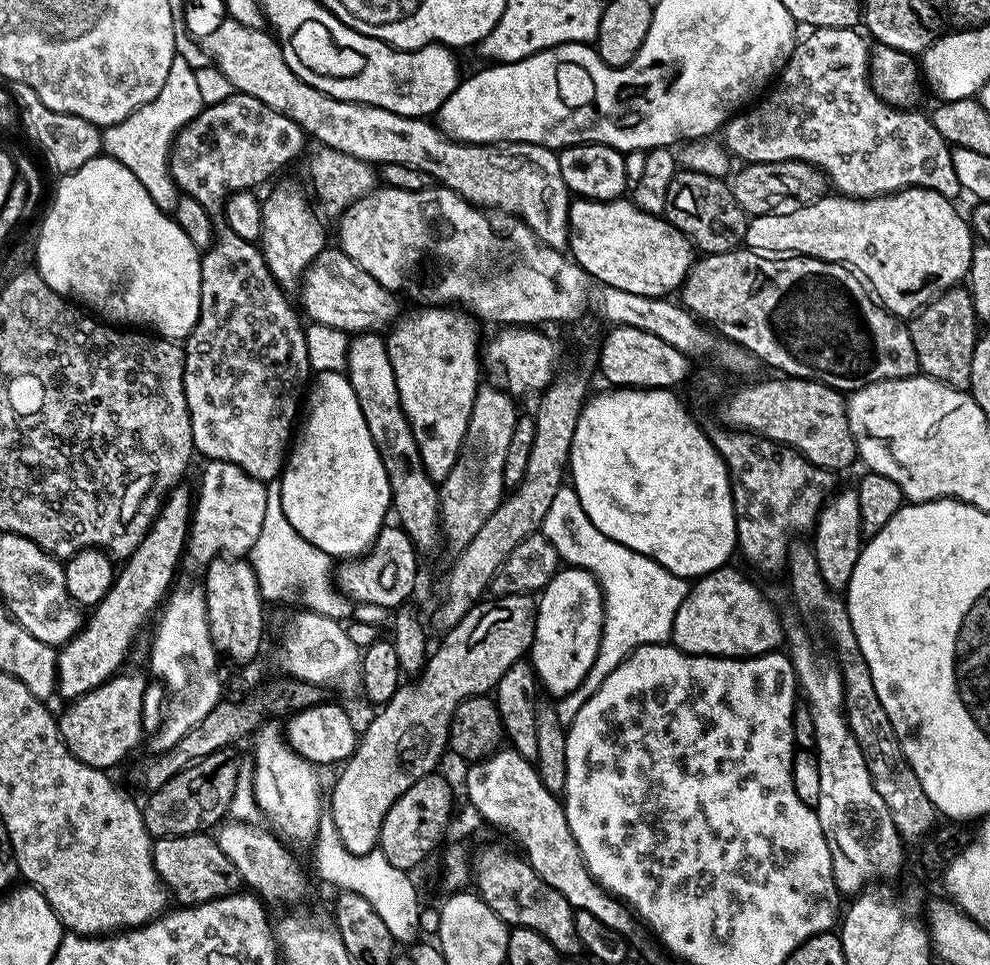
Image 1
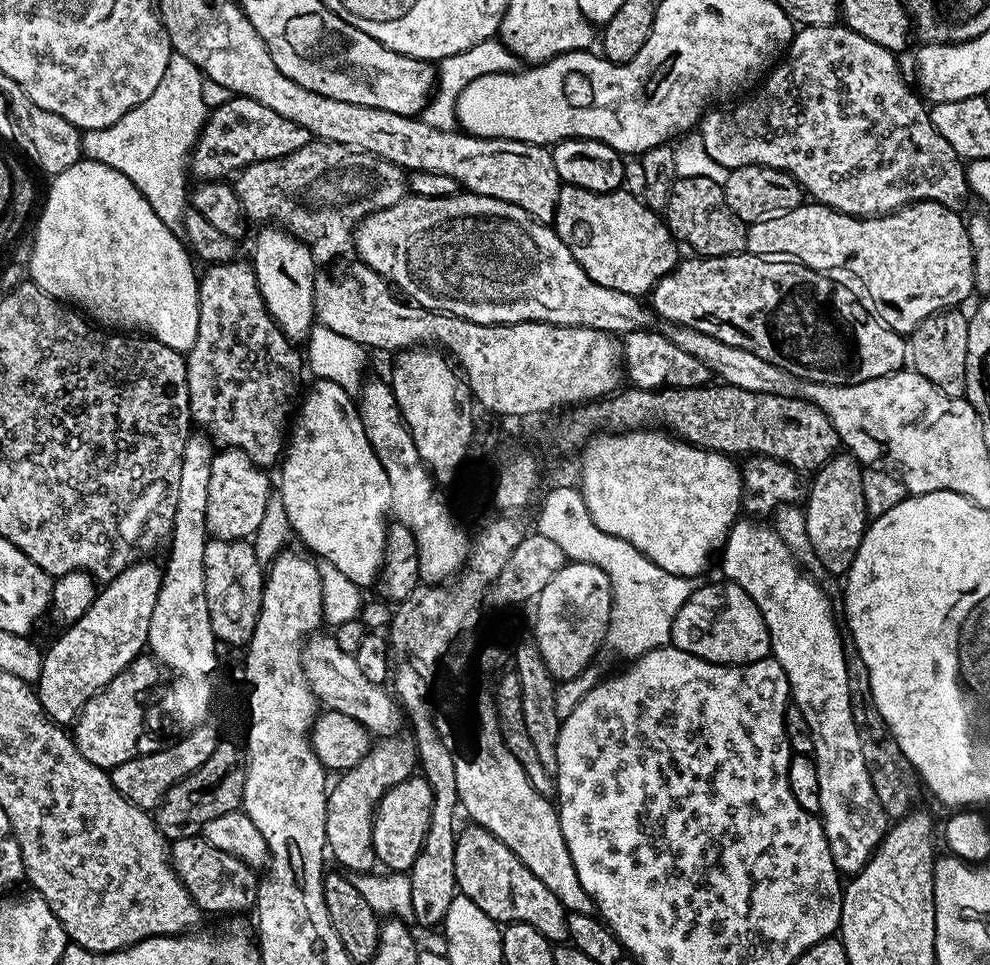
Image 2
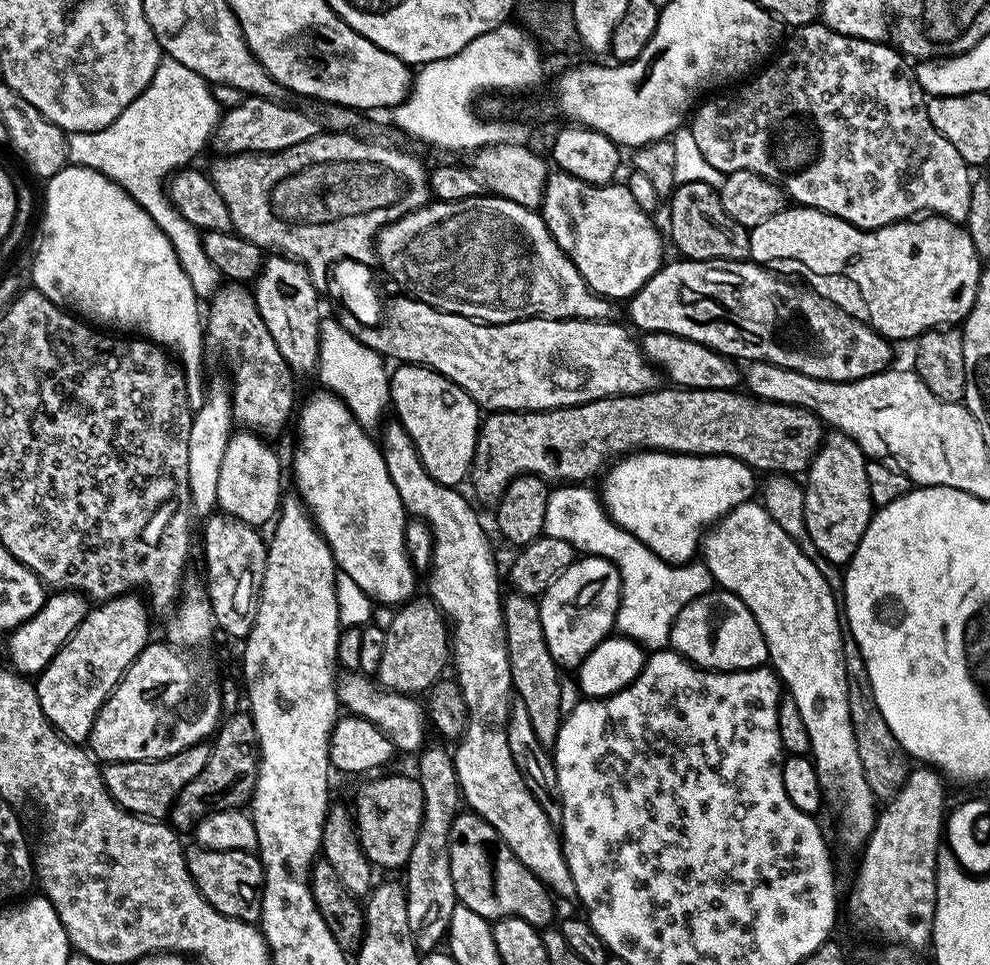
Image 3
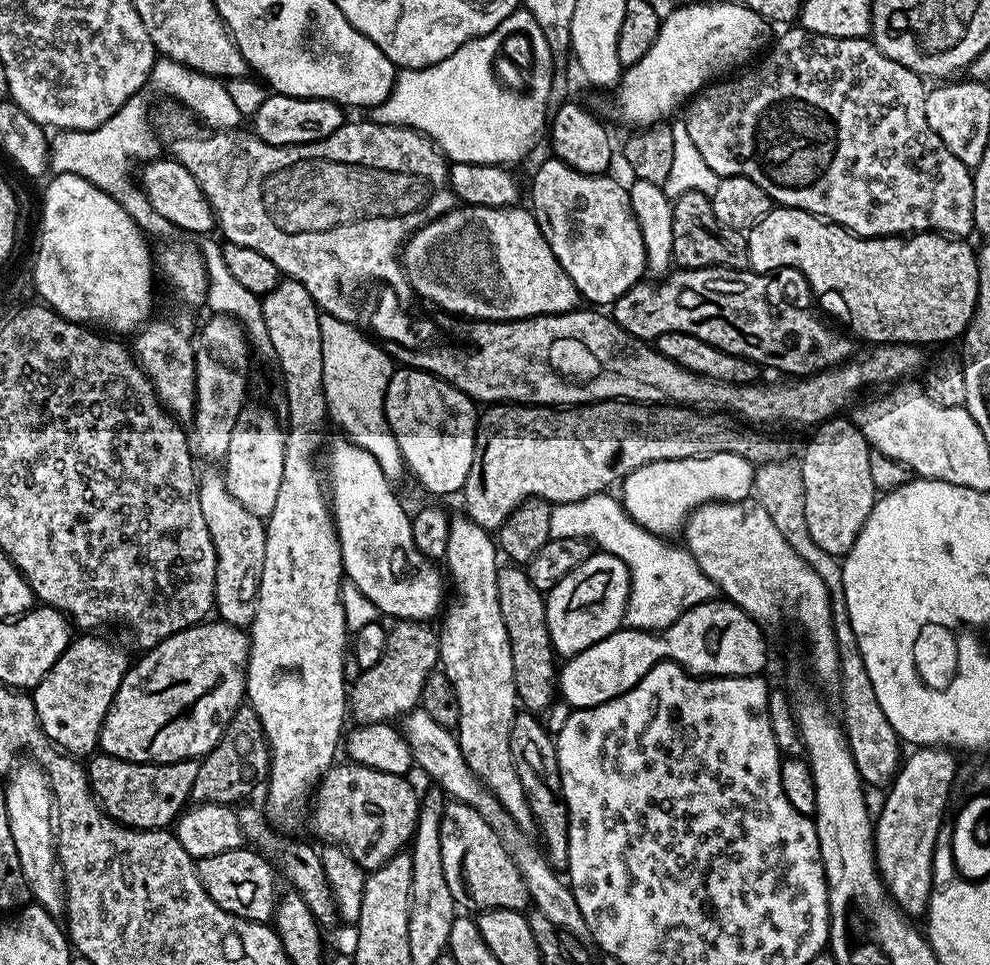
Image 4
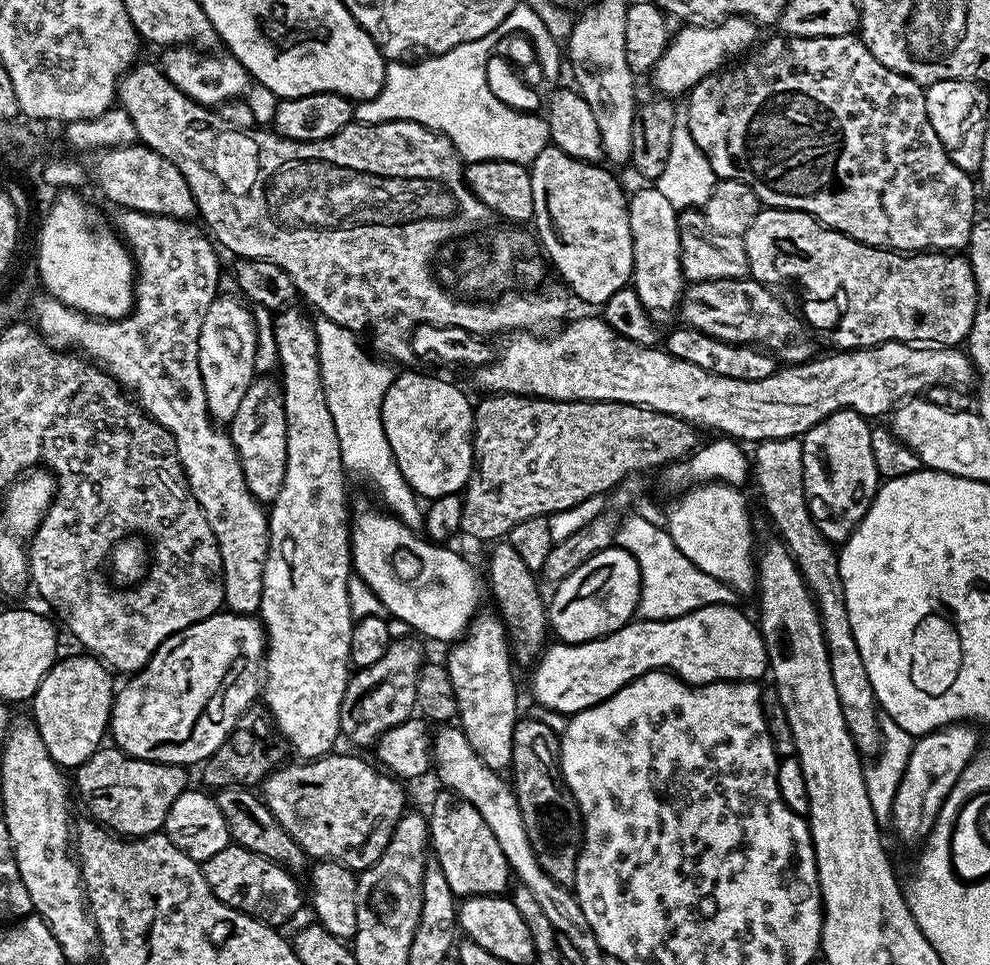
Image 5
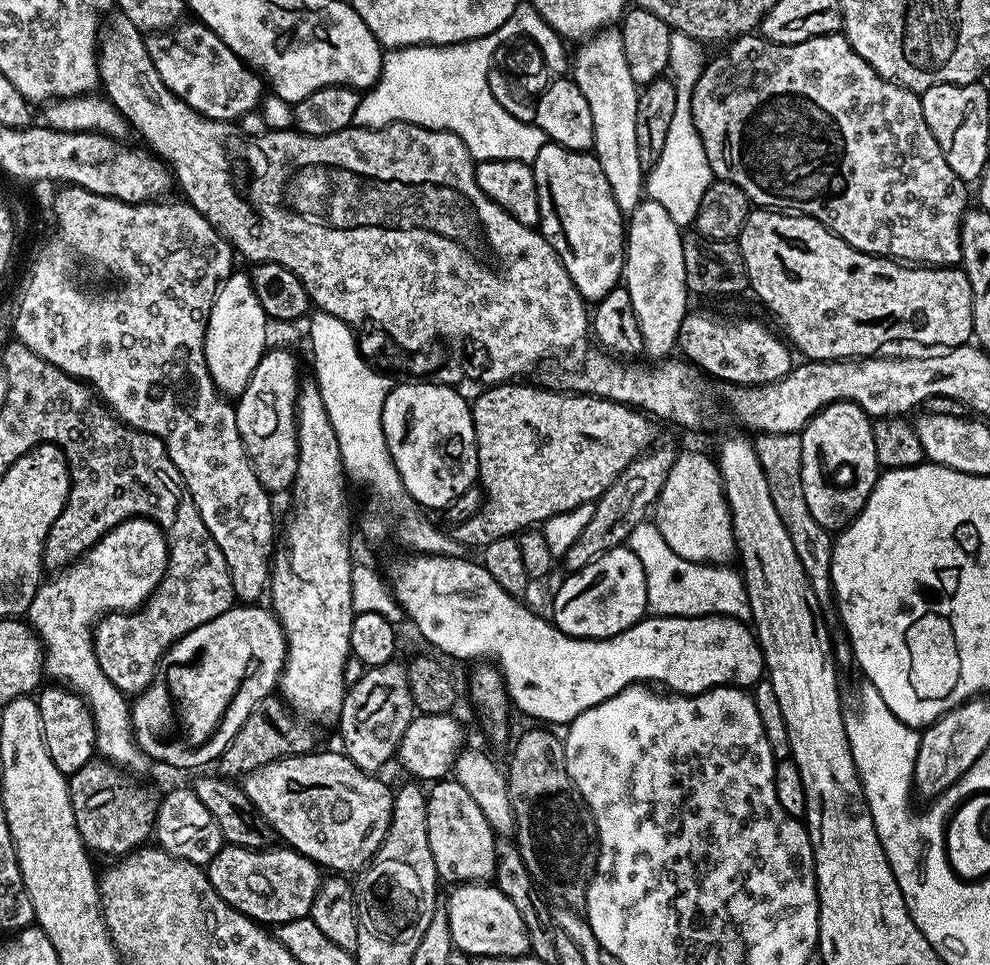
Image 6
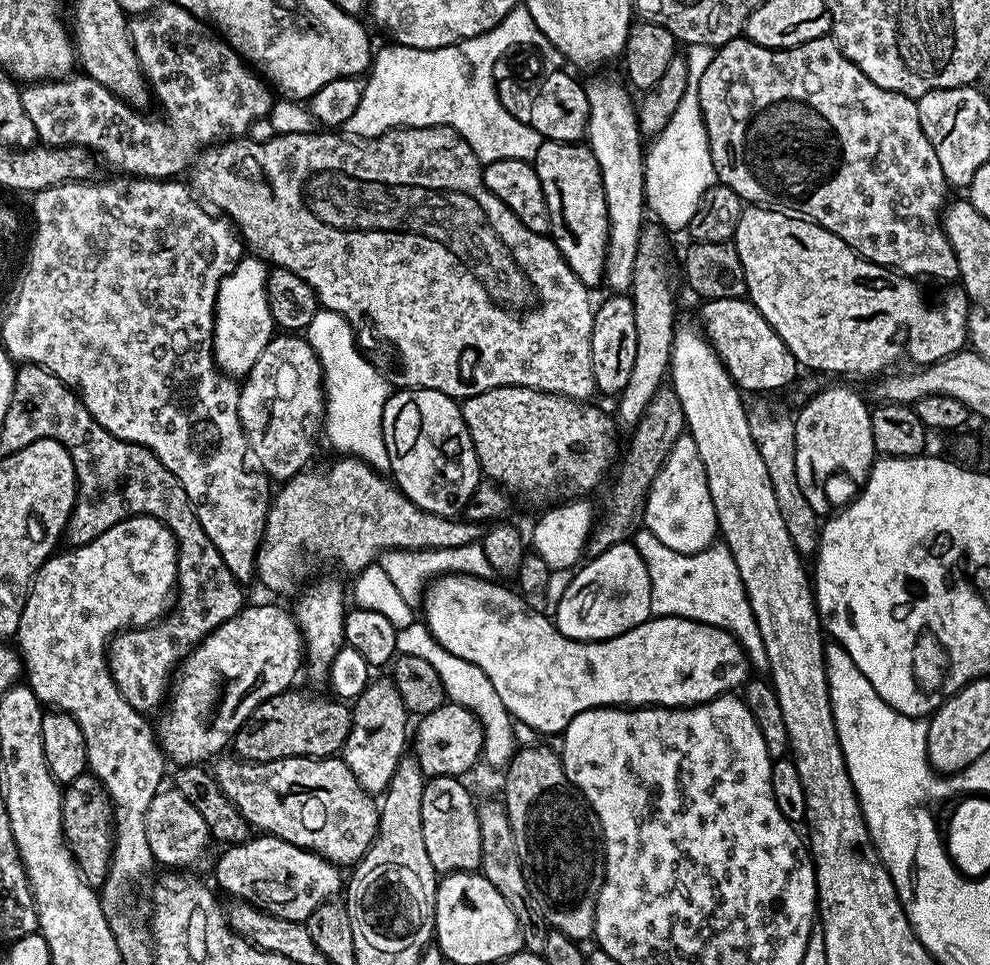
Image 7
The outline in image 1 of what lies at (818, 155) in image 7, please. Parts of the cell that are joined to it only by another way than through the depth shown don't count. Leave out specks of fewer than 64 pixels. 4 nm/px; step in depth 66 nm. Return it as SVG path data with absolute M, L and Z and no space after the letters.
M818 28L809 31L809 36L797 43L792 56L781 67L766 95L737 112L723 125L723 147L735 159L737 156L740 162L750 164L787 160L813 164L827 176L829 185L839 195L850 196L854 200L887 196L904 188L925 188L949 198L961 195L949 141L942 138L935 123L929 117L927 120L920 110L893 108L872 89L870 44L858 33L856 28Z

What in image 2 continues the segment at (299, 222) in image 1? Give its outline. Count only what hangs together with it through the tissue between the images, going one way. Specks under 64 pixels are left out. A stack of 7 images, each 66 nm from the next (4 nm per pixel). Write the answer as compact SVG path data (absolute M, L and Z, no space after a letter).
M264 226L260 233L256 236L256 245L252 248L252 256L250 255L250 263L254 274L258 278L258 290L262 294L262 298L266 302L268 307L268 313L274 318L274 322L282 330L282 334L287 340L293 342L304 342L308 339L308 331L312 329L314 323L314 317L316 314L316 304L312 299L314 298L314 290L316 289L316 277L318 275L318 265L315 258L312 256L312 251L308 248L307 244L303 240L299 240L296 236L293 236L291 232L279 227L279 226Z

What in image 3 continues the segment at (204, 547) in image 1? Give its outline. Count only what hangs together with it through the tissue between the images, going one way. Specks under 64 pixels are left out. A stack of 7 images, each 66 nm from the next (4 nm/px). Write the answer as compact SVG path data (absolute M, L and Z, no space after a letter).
M251 430L233 431L218 469L216 508L223 515L234 516L253 526L275 521L282 503L280 460L268 444L271 443L265 437Z

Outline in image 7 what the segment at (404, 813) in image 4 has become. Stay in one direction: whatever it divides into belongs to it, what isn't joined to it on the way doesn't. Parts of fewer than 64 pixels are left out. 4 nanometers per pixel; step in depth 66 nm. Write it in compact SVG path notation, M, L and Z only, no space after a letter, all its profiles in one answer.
M291 756L257 764L224 759L215 761L217 786L253 829L307 848L337 866L352 866L364 857L376 836L380 810L343 759Z

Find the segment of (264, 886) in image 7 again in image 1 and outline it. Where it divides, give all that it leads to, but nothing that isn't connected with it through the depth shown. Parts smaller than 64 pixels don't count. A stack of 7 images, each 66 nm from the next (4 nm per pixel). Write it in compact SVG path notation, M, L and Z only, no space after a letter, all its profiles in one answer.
M203 831L188 836L162 836L152 845L154 870L171 899L180 906L191 906L217 900L219 896L233 896L241 891L242 881L234 862L218 850L218 842Z

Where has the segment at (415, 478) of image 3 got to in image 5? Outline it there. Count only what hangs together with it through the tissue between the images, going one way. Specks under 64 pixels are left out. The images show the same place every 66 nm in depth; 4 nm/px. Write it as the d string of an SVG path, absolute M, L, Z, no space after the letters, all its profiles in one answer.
M481 611L479 615L473 619L472 623L468 626L468 631L464 633L463 637L451 645L452 648L448 652L448 660L446 659L446 667L450 674L450 682L454 682L454 694L458 698L458 710L456 711L458 717L458 727L464 731L466 738L470 742L470 746L474 746L474 754L478 754L478 758L482 758L482 762L490 770L503 773L505 770L512 767L512 747L514 746L514 726L518 719L518 713L516 713L516 676L512 673L514 669L514 656L510 651L510 638L506 633L503 621L497 615L494 615L491 611Z

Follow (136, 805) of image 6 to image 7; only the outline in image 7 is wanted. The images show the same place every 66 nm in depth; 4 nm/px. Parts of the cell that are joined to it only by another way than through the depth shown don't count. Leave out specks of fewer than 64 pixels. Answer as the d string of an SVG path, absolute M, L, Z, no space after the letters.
M91 774L74 778L63 789L62 795L62 826L64 839L68 849L72 851L76 865L88 883L93 886L103 885L108 877L108 867L112 861L112 842L114 839L110 829L113 827L112 802L108 799L108 792L100 781Z

